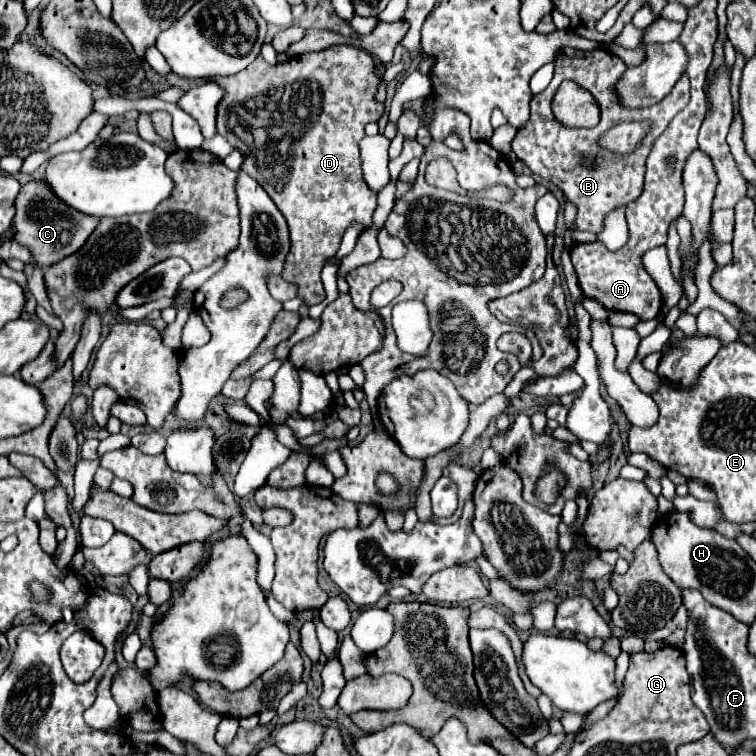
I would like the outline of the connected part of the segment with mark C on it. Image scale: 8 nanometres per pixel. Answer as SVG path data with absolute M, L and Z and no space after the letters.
M30 181L22 187L16 199L14 225L18 229L14 239L26 245L34 253L36 263L46 269L48 265L54 265L56 261L62 261L64 257L76 253L76 249L80 249L96 229L98 219L88 217L76 209L68 209L68 205L58 201L42 181Z

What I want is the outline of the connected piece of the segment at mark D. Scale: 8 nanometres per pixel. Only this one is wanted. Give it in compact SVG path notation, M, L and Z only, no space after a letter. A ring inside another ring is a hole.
M332 45L324 51L316 51L316 53L302 53L302 55L294 55L290 57L286 63L276 63L276 65L270 65L266 63L262 57L256 57L256 61L252 61L252 65L248 65L248 69L240 71L238 75L232 75L232 77L210 77L210 81L214 81L216 85L220 85L224 89L224 101L220 101L218 105L218 115L216 115L216 131L234 147L242 153L244 157L244 163L242 163L242 171L252 175L262 187L264 191L272 197L272 201L276 203L276 207L280 209L280 213L284 215L286 223L288 223L288 229L290 229L290 245L292 249L288 251L288 257L284 261L284 271L282 271L282 277L284 281L296 285L296 297L304 301L306 307L314 305L314 303L322 303L326 299L326 293L324 293L324 287L322 287L322 281L320 281L320 271L326 263L326 259L330 259L332 255L336 255L338 247L340 247L340 241L342 241L342 235L346 231L346 227L352 223L352 221L360 221L364 225L370 225L372 221L372 213L376 209L376 191L370 191L368 185L364 183L362 179L362 171L360 171L360 153L358 153L358 141L364 137L364 127L366 123L370 121L376 121L384 115L384 105L376 103L374 101L374 93L380 85L380 79L374 75L374 61L372 57L368 57L366 51L362 49L356 49L352 45Z

